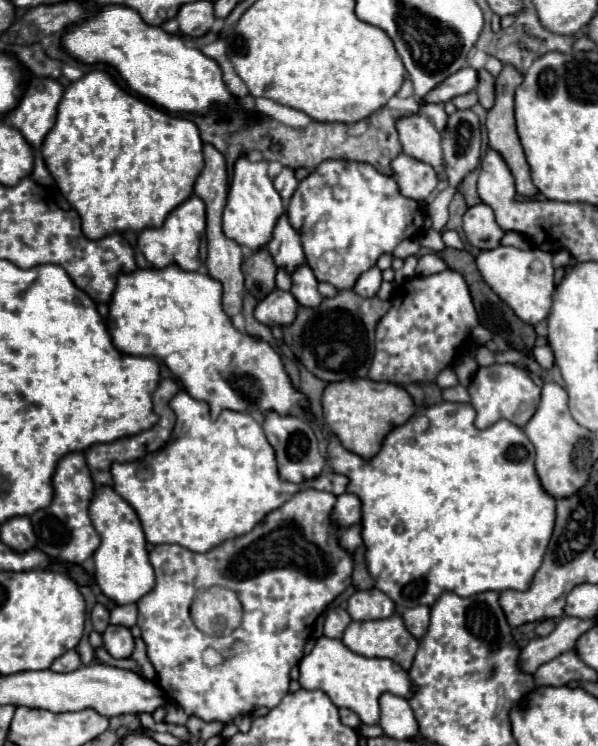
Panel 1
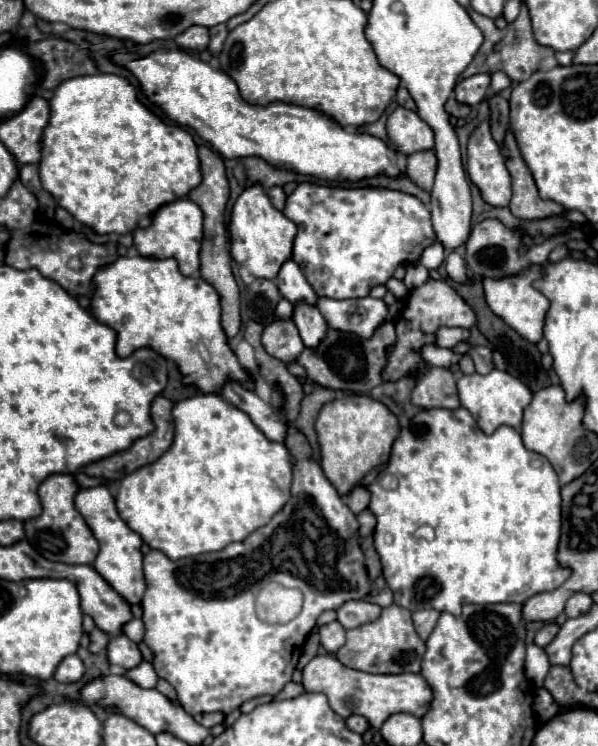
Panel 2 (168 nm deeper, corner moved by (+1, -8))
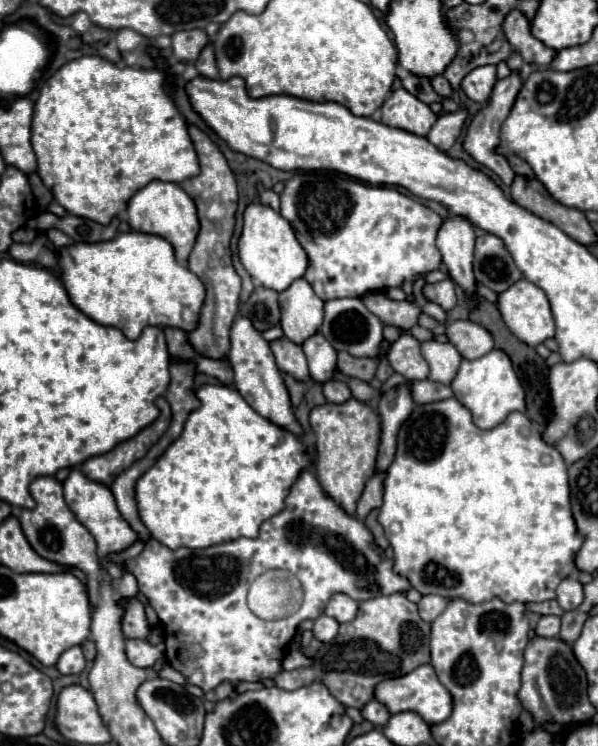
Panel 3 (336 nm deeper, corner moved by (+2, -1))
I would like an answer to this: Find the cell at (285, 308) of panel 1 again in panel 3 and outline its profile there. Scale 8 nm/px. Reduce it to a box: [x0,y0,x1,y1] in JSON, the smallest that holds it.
[270,337,308,381]

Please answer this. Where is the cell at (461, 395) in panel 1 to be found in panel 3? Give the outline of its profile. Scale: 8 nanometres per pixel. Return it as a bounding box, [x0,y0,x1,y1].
[412,379,452,403]

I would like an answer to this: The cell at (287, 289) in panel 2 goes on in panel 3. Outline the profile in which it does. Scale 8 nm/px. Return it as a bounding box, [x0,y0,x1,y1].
[280,279,324,345]

